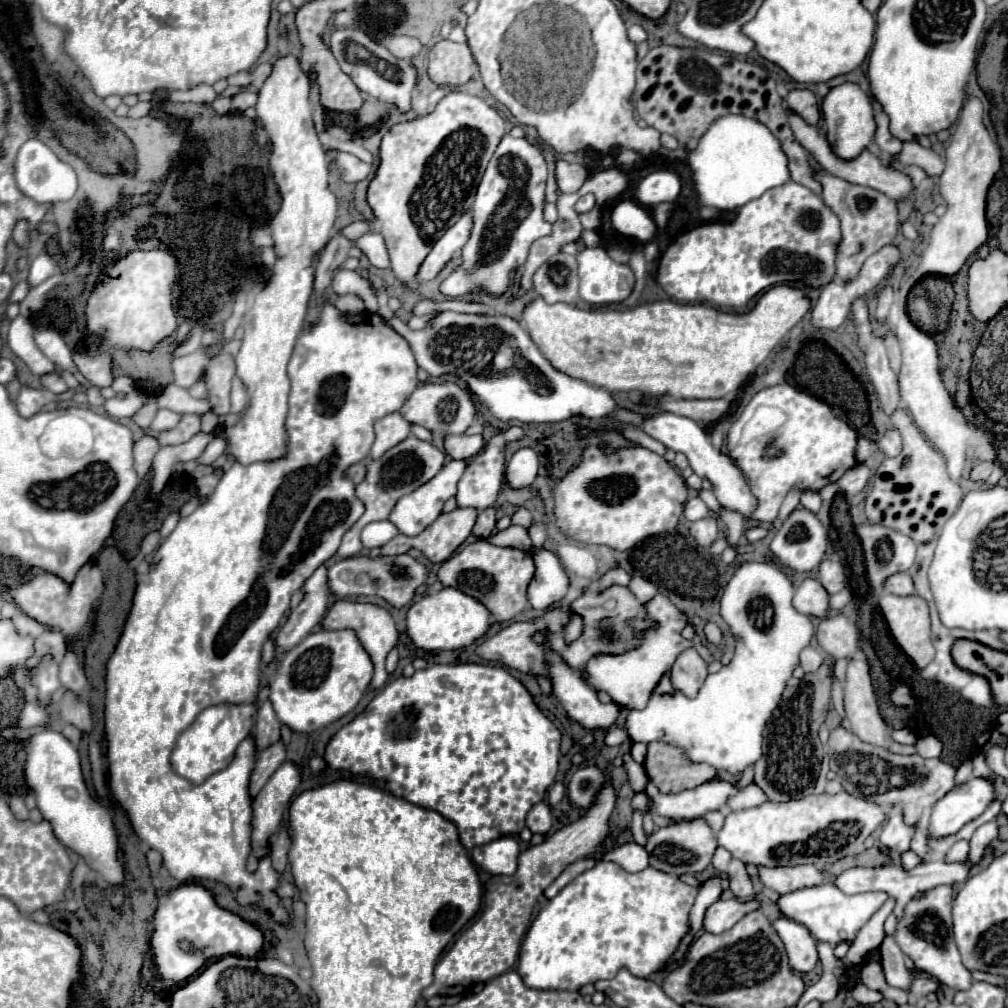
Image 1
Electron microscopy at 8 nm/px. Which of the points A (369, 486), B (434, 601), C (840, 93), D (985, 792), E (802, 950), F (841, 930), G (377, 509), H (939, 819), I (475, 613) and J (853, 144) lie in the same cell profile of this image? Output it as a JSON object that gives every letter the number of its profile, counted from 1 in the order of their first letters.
{"A":1,"B":2,"C":3,"D":4,"E":5,"F":6,"G":1,"H":4,"I":2,"J":3}

